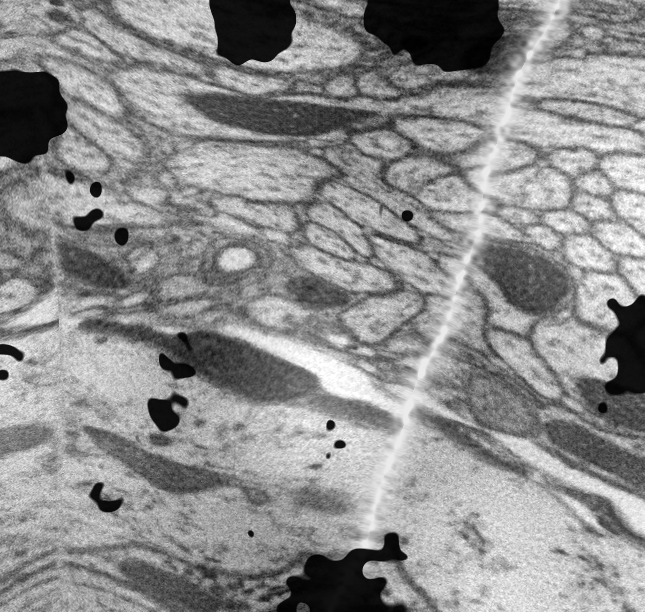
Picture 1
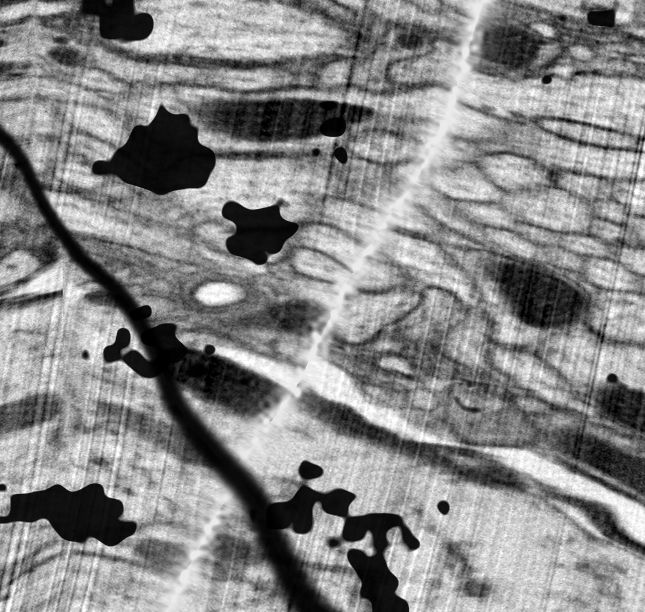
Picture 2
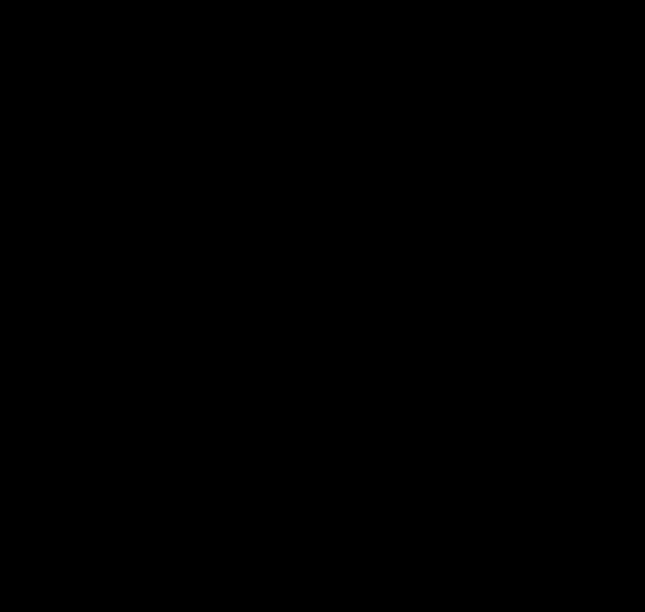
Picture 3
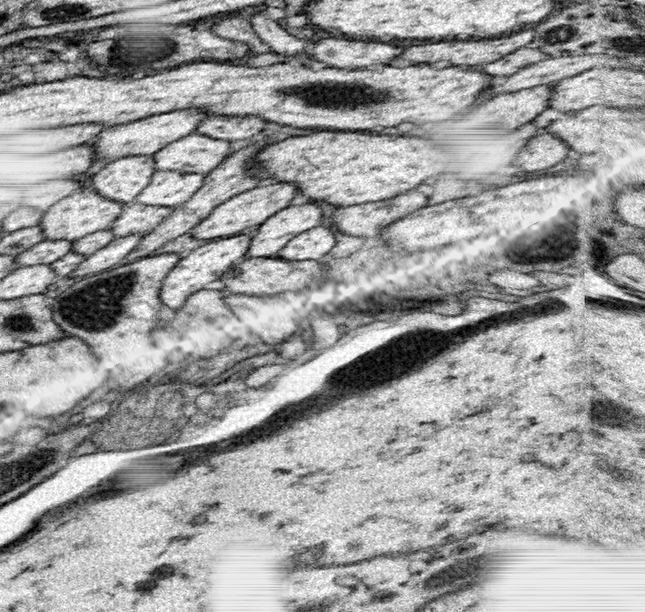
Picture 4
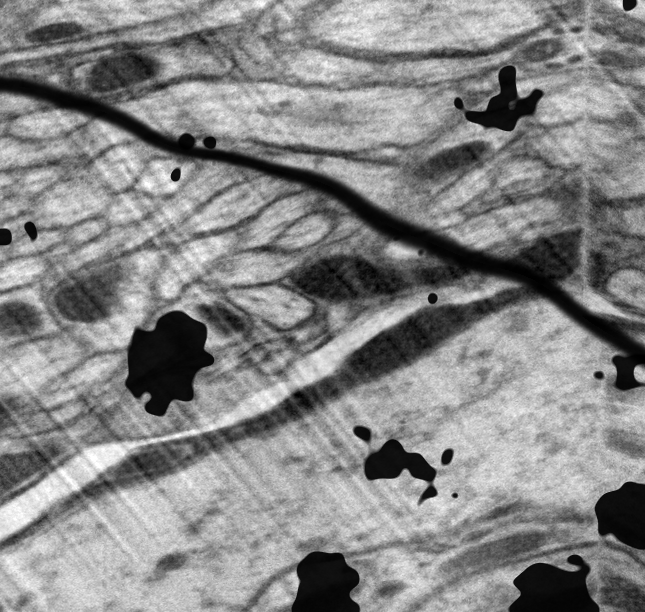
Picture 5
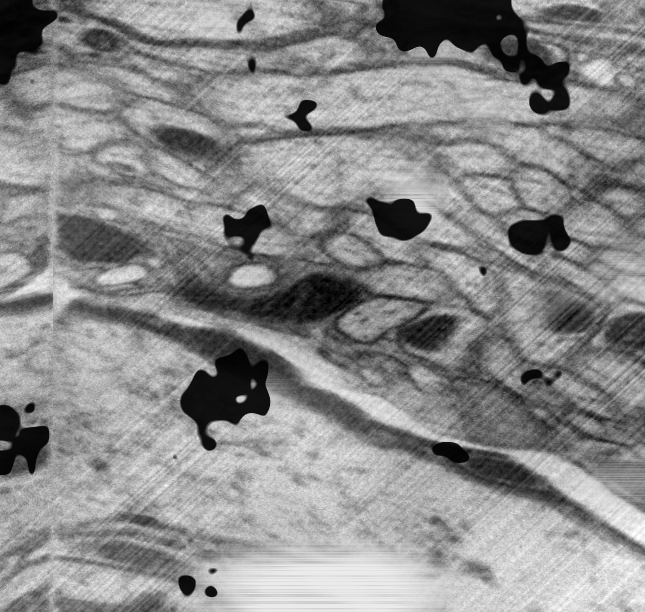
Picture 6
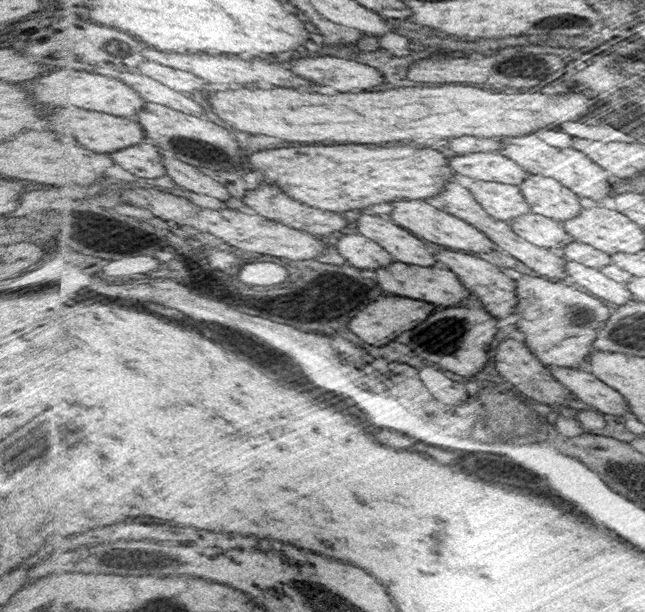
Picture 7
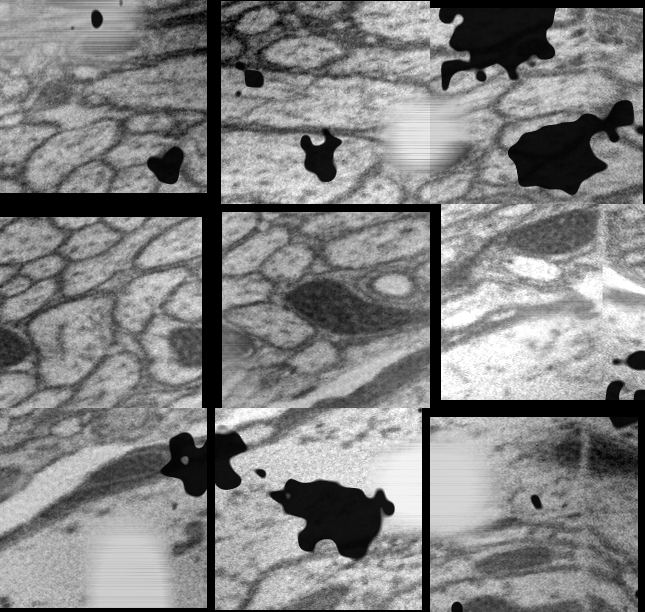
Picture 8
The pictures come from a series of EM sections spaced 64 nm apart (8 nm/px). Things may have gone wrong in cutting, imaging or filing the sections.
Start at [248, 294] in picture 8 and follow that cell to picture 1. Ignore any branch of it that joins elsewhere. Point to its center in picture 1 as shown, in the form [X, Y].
[365, 277]

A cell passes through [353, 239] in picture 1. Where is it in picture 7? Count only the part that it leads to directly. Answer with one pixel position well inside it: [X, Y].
[402, 245]

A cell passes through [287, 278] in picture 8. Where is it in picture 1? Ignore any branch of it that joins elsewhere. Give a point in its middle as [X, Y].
[317, 235]

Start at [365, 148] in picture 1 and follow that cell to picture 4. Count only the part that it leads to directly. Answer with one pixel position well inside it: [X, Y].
[221, 128]

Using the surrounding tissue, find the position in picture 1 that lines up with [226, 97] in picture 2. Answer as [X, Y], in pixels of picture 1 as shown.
[240, 96]

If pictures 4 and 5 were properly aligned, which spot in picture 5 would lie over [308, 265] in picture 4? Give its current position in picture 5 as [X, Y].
[307, 251]

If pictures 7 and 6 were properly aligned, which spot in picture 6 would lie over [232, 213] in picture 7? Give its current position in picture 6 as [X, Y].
[227, 210]

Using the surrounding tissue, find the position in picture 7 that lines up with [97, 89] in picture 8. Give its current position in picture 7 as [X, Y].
[539, 110]

